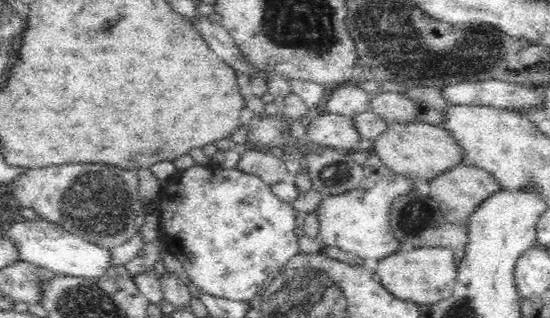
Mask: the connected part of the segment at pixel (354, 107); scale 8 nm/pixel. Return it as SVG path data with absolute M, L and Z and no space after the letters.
M346 84L333 87L332 92L325 99L323 108L329 113L356 116L371 109L371 100L374 96L365 89Z

